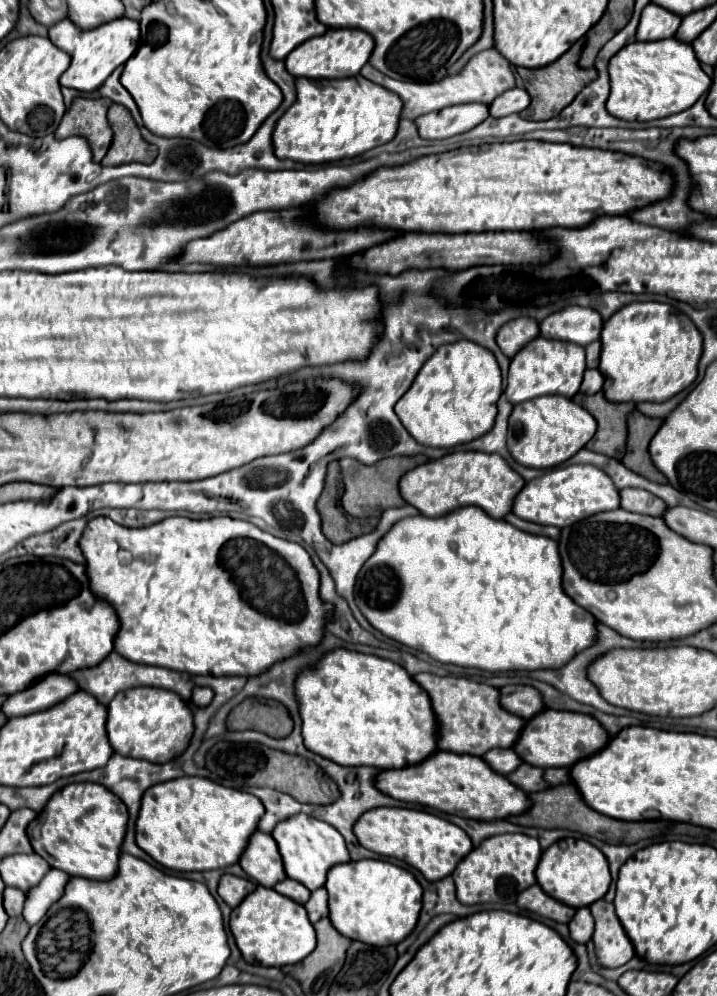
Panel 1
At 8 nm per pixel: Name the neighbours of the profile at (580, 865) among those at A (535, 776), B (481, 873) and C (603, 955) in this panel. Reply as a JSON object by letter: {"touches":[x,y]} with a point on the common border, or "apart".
{"A":"apart","B":{"touches":[537,866]},"C":{"touches":[596,901]}}

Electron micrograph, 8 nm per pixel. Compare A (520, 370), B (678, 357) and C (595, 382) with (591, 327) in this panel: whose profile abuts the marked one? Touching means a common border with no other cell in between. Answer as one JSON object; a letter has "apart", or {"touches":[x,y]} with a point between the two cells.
{"A":{"touches":[562,340]},"B":{"touches":[600,331]},"C":"apart"}

